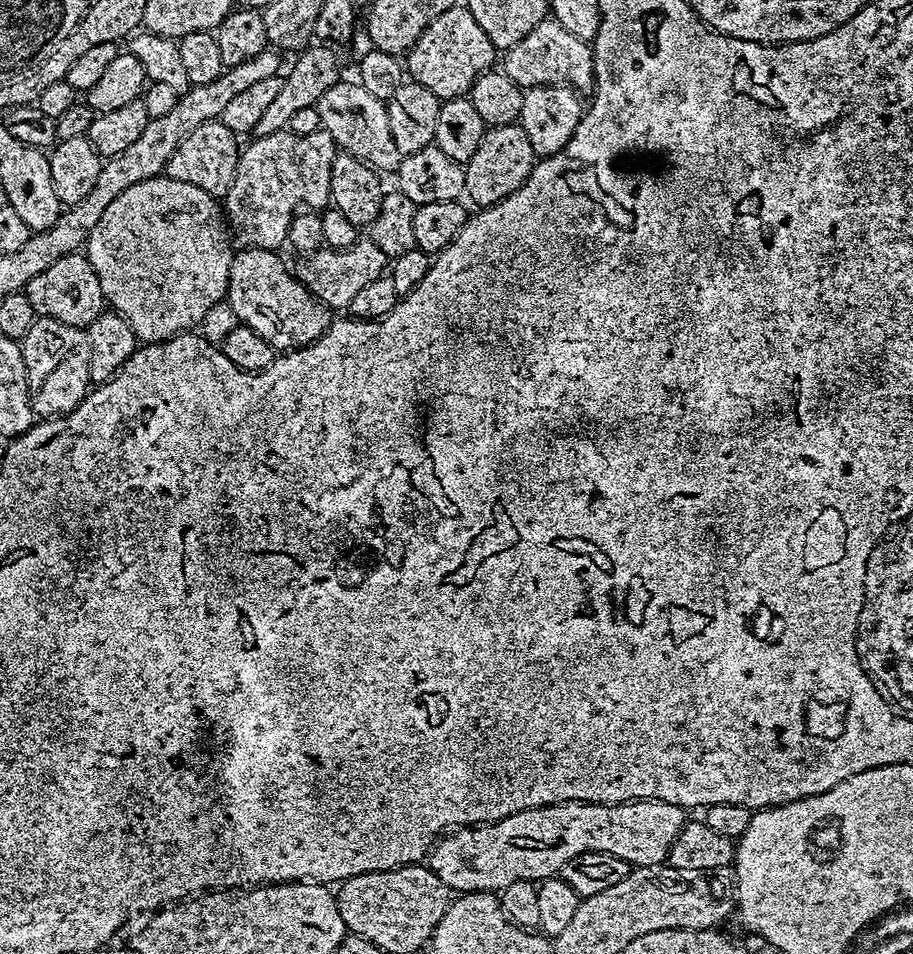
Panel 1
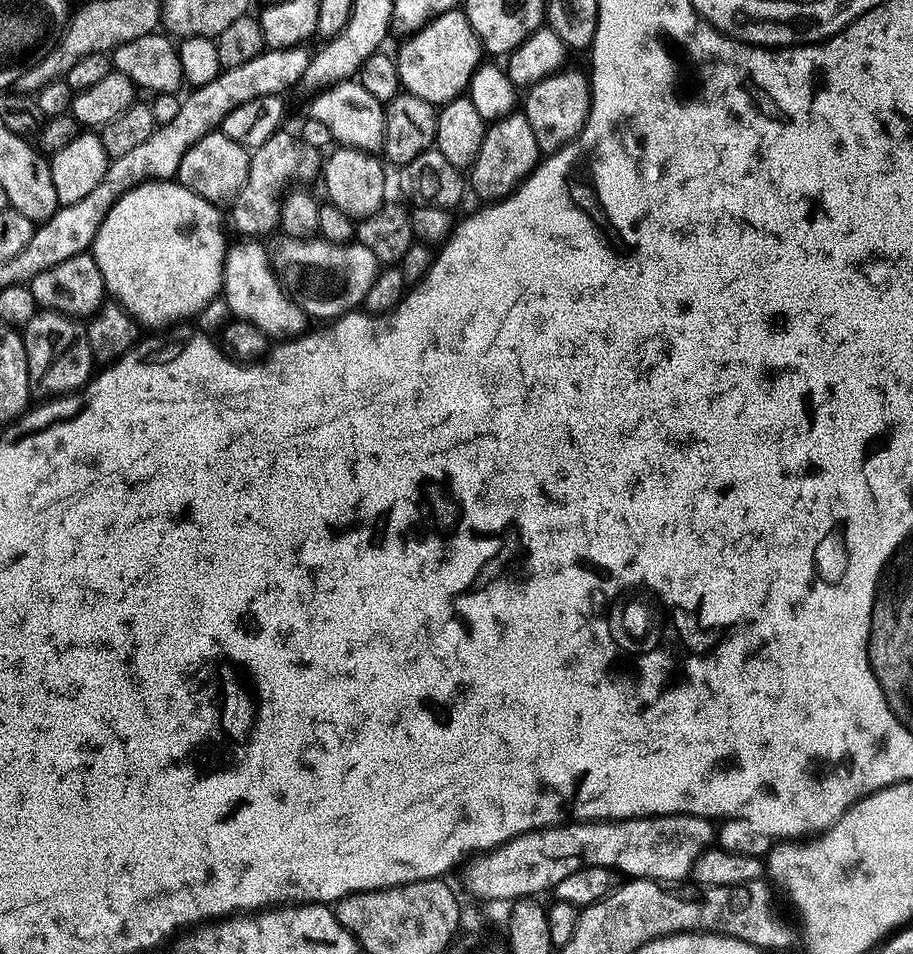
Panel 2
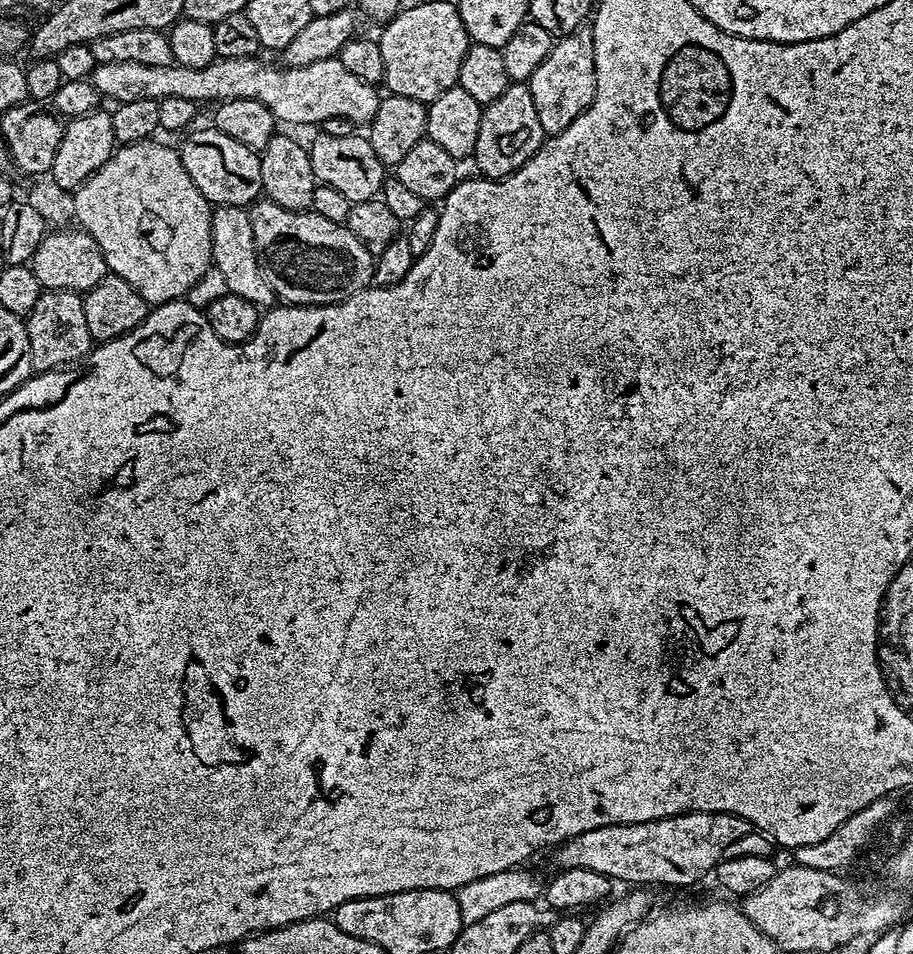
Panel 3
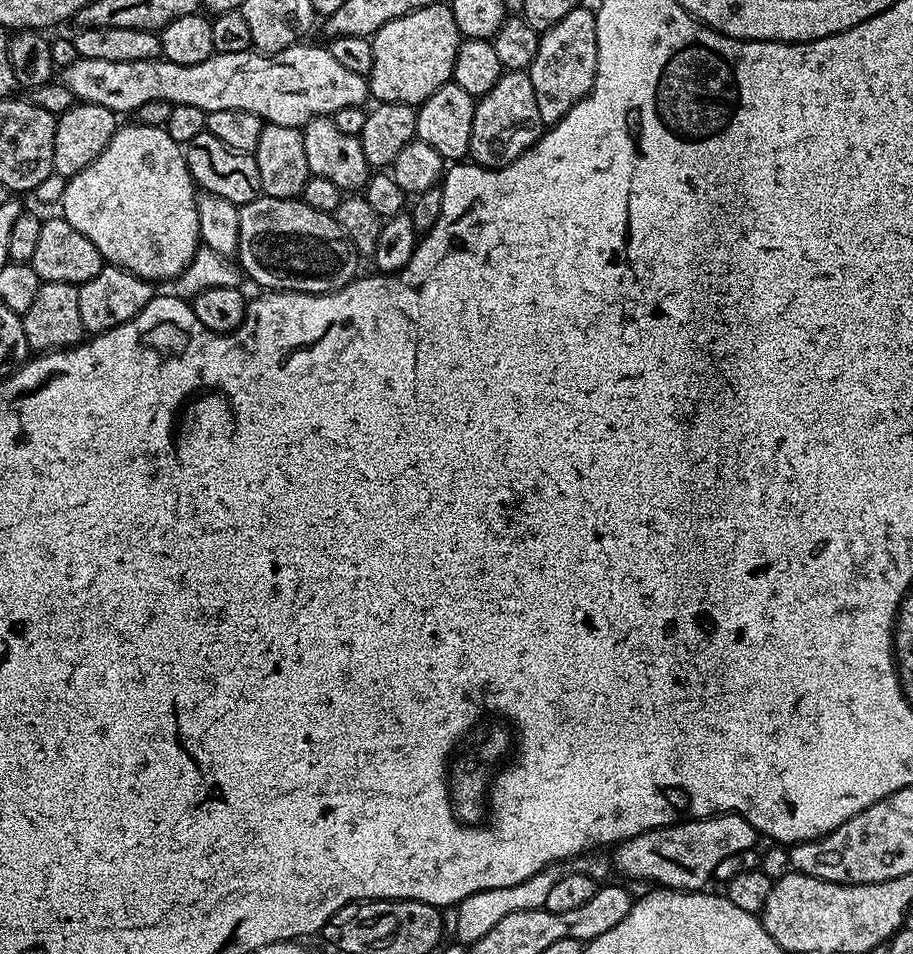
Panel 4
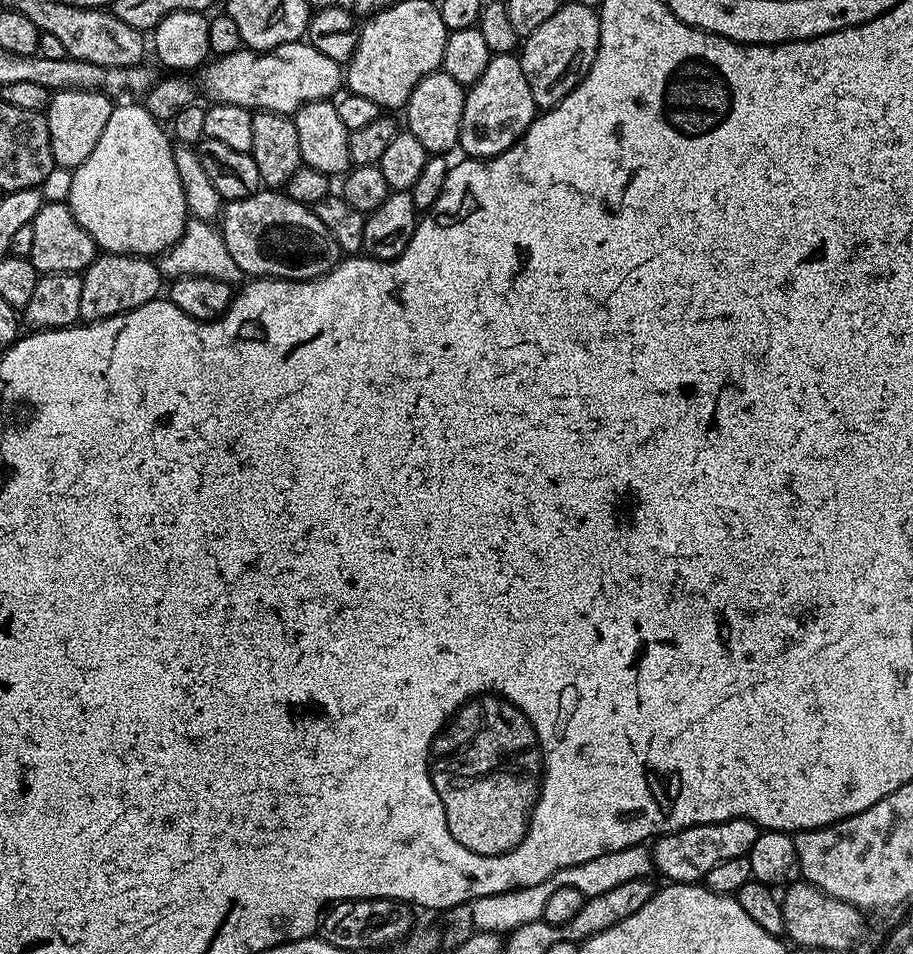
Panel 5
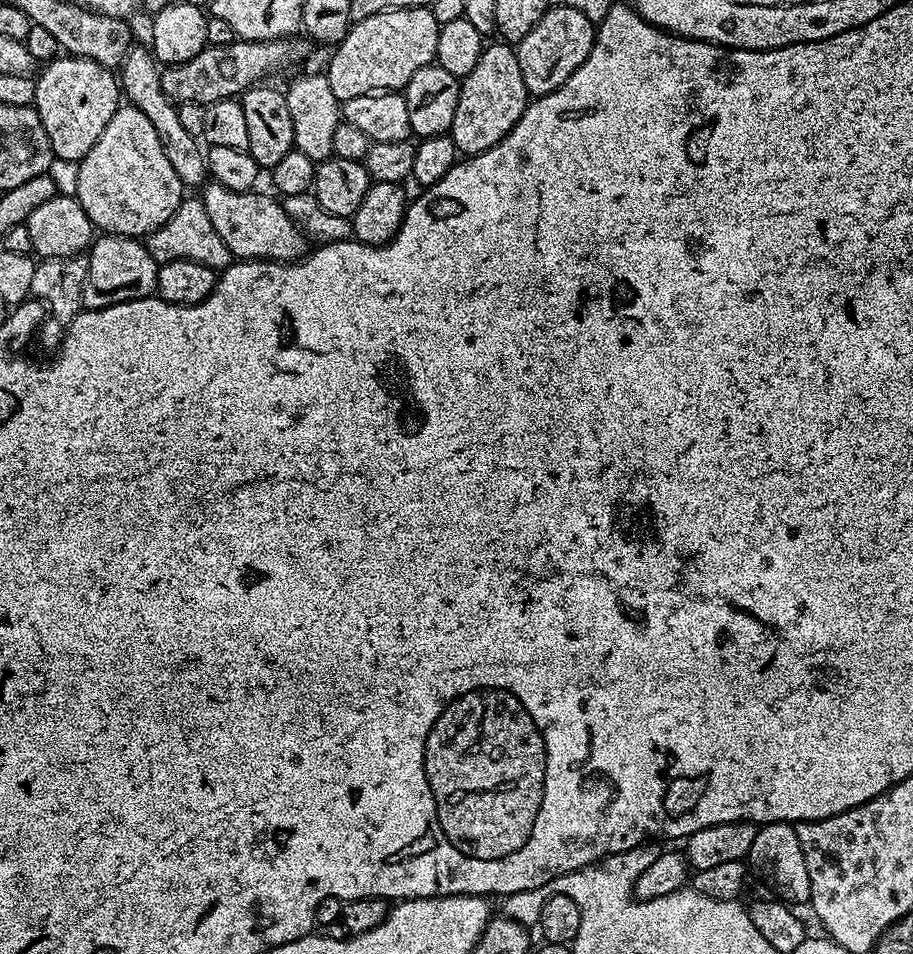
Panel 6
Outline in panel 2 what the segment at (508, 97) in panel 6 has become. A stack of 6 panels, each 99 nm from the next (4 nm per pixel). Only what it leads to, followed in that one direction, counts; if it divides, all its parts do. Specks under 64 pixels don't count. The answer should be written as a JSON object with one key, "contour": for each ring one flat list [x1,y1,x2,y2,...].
{"contour":[[514,110,508,116,504,116,500,120,491,121,491,123,487,125,484,137,482,138,482,150,478,150,478,158,472,163,470,169,471,191,473,188,473,190,481,196,481,201,484,202,502,200,504,197,509,196,509,194,532,173,532,169,536,167,541,156,540,147,534,138,534,130,530,128,530,122,527,117,524,116,523,111]]}

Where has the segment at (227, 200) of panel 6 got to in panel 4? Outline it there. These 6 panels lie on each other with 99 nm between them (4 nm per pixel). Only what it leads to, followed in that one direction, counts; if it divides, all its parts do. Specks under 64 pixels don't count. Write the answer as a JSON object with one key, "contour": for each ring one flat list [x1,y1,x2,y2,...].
{"contour":[[263,194,254,202,239,205,239,210,238,264,243,275,248,280,252,279,254,283,261,284,261,289,287,289,289,292,308,292,311,296,321,296,323,292,334,292,338,288,343,288,349,280,357,275,356,267,362,263,362,257,356,251,351,240,340,238,336,244,336,235,339,237,342,229,337,224,335,215,314,210,314,206,306,206,303,199,300,198,283,200,282,198,270,198]]}

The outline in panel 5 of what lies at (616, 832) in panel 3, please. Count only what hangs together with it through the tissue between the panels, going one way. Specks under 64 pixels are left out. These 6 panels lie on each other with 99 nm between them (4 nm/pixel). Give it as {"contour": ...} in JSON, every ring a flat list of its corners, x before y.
{"contour":[[723,820,717,824,699,824,693,828,683,828,680,832,670,832,659,837,651,845,651,863,665,876,663,878,665,881,695,884,703,881,704,876,710,874,710,870,714,870,714,866,718,866,718,862,726,862,726,858,748,856,761,833,761,829,753,820]]}

